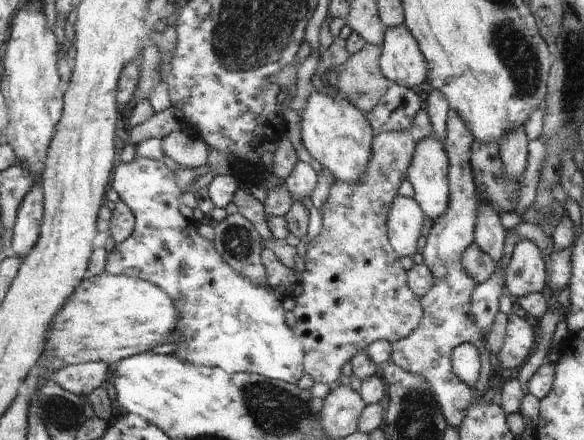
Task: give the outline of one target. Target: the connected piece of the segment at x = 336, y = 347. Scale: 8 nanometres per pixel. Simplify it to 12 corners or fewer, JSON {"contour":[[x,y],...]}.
{"contour":[[411,132],[374,136],[357,182],[320,212],[292,310],[304,368],[335,387],[377,340],[422,324],[389,242]]}

